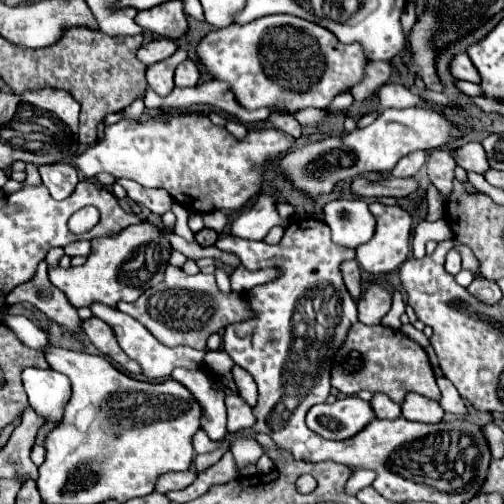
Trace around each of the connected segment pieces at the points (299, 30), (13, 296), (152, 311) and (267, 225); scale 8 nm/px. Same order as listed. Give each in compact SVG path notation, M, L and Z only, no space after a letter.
M270 15L260 17L248 25L228 25L216 29L204 39L200 39L200 43L196 45L196 57L212 79L230 83L230 91L234 93L236 103L240 103L240 107L248 111L266 107L272 113L290 115L306 107L326 109L338 93L350 91L362 81L364 69L368 65L368 55L364 53L364 47L360 43L344 45L326 27L292 15Z
M46 261L38 265L36 275L28 283L12 289L12 293L6 297L6 303L12 305L14 301L30 301L34 307L46 313L46 317L52 319L54 323L68 327L72 333L80 331L80 317L76 315L76 309L66 299L66 295L50 283Z
M166 267L166 277L162 283L154 285L138 297L134 303L118 303L122 313L138 319L160 343L168 347L188 345L192 349L204 349L206 339L228 323L248 319L250 311L240 293L220 295L214 275L186 275L180 267Z
M260 193L250 209L244 209L230 225L230 235L238 239L260 241L274 225L288 225L288 219L280 219L276 213L276 199L272 195Z

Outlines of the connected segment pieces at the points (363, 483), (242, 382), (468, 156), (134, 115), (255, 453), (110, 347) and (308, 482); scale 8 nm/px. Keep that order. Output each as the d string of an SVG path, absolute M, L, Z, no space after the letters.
M356 471L352 473L352 477L346 481L346 493L348 495L356 495L360 489L368 487L372 483L374 475L370 471Z
M238 365L232 367L232 375L234 375L234 379L236 379L240 397L242 397L248 405L256 403L256 395L258 395L258 391L256 391L256 383L254 383L252 375L250 375L248 371L244 371L242 367L238 367Z
M476 141L464 143L456 149L456 163L460 167L464 167L466 171L474 171L474 173L486 173L490 169L488 159L486 159L486 151Z
M138 99L138 101L134 101L130 107L126 107L126 109L122 111L122 115L124 115L126 121L138 121L138 119L144 115L144 103L142 103L142 99Z
M240 441L240 443L234 443L230 447L230 453L234 455L234 461L236 461L236 467L238 467L238 473L240 473L244 467L256 465L256 461L260 459L260 455L264 451L256 441Z
M96 317L82 319L82 331L86 333L86 337L92 341L92 345L94 345L100 353L104 353L106 357L114 359L114 361L116 361L118 365L122 365L128 373L134 373L134 375L140 375L140 373L142 373L140 365L138 365L136 361L132 361L132 359L120 349L116 337L112 335L112 329L110 329L104 321L100 321L100 319L96 319Z
M309 474L301 475L296 481L296 488L302 494L312 492L317 486L316 480Z

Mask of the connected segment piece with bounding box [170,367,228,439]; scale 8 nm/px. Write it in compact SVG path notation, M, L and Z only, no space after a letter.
M174 369L172 379L184 383L192 395L202 407L202 429L210 435L210 439L222 439L228 429L226 429L226 405L224 405L224 391L216 385L214 375L210 371L200 371L200 369Z

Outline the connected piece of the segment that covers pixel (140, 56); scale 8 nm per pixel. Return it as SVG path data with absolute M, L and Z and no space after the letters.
M154 39L136 51L136 59L144 65L152 65L162 59L168 59L174 51L176 51L176 45L172 39Z

